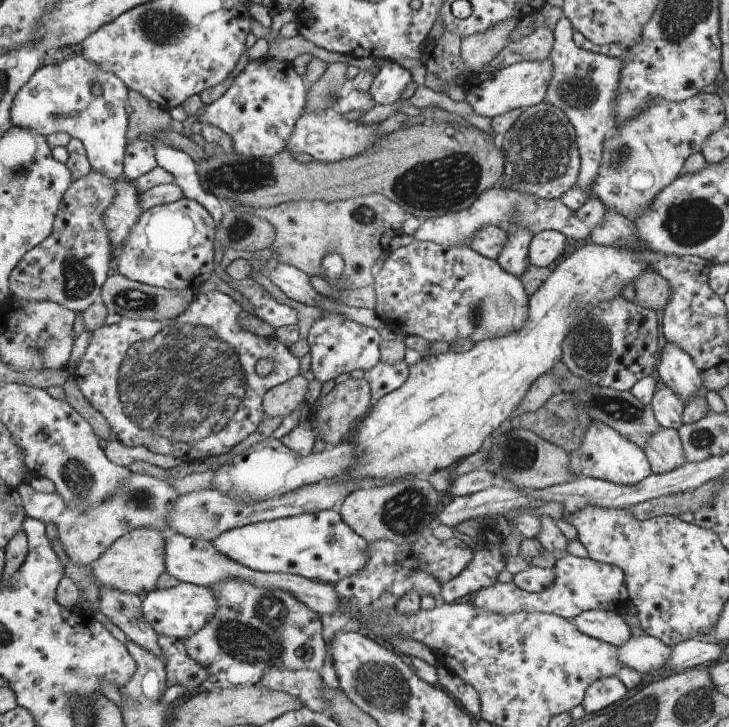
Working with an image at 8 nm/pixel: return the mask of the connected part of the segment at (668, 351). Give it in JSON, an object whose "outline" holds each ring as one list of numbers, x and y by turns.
{"outline":[[676,343,664,344,663,358,660,358,658,380,684,398,688,404,704,384,692,355,687,354]]}

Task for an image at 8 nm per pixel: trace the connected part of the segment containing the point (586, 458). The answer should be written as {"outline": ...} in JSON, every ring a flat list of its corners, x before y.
{"outline":[[588,420,588,428,577,450,569,454,569,468,575,477,591,477,618,485,633,486,650,476,650,460,642,448,602,422]]}

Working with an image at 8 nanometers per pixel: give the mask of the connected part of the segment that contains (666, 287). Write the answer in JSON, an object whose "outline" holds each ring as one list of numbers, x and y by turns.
{"outline":[[653,268,642,274,634,285,639,306,649,310,664,310,668,306,669,299,672,298,671,284]]}

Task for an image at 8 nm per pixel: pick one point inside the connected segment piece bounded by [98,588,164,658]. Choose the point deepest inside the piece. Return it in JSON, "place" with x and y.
{"place":[123,609]}

